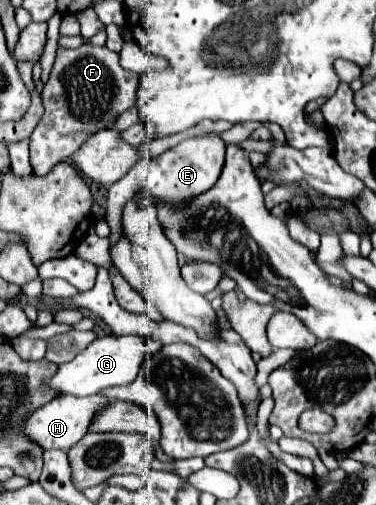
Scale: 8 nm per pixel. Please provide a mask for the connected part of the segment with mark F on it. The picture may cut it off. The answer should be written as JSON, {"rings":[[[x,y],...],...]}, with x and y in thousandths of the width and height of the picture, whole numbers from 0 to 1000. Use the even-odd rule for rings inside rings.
{"rings":[[[221,85],[205,97],[157,97],[130,160],[109,180],[120,212],[82,267],[82,327],[88,339],[125,343],[146,323],[189,315],[189,307],[258,259],[290,255],[322,224],[359,212],[370,176],[370,149],[332,141],[316,129],[316,109],[285,93]],[[189,263],[221,263],[231,271],[178,271]]]}

